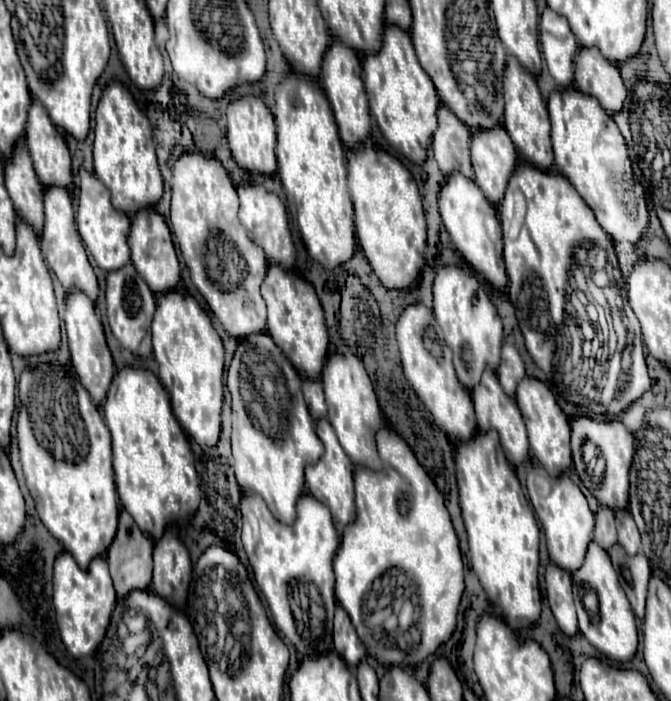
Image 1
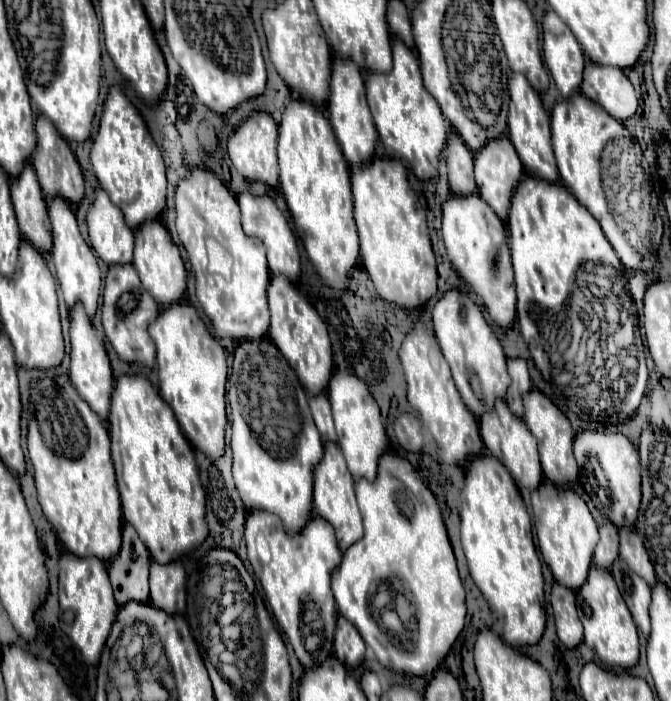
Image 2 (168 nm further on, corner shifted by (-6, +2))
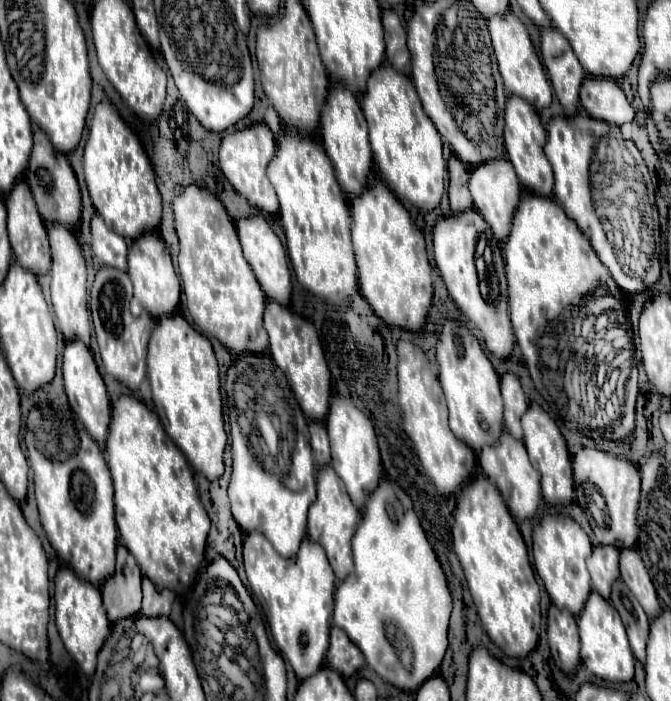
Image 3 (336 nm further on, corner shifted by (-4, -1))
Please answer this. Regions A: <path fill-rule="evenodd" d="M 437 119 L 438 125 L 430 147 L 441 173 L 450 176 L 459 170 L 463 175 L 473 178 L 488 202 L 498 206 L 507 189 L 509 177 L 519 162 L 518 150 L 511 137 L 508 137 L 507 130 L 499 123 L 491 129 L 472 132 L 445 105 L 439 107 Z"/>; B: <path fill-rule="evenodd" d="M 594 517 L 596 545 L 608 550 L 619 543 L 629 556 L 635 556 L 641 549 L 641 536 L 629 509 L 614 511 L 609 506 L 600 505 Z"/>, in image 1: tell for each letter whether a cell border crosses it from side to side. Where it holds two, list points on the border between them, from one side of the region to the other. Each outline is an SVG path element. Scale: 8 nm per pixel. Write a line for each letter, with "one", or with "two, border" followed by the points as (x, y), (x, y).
A: two, border (473, 132), (469, 142), (469, 159), (473, 177)
B: two, border (615, 511), (615, 534), (618, 542)

